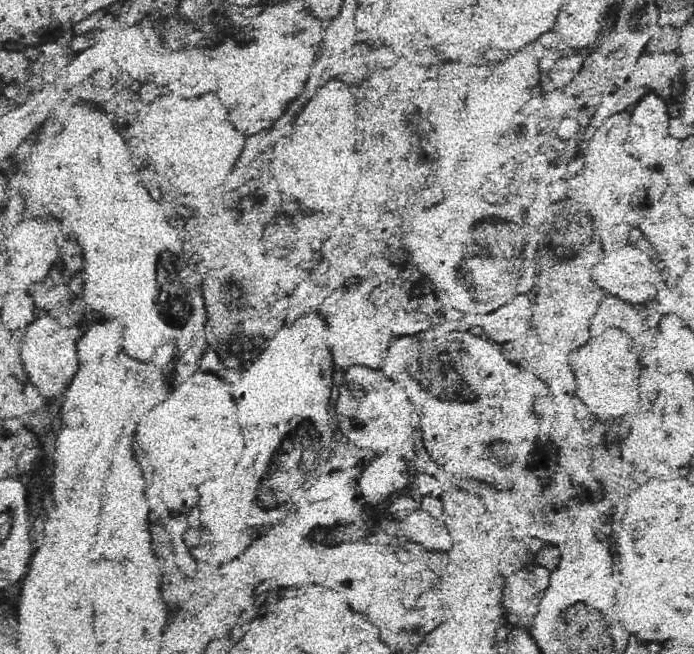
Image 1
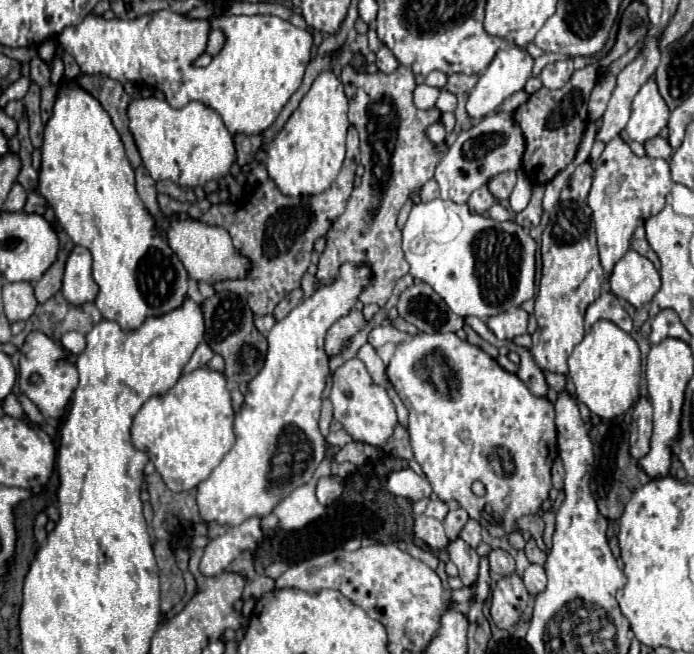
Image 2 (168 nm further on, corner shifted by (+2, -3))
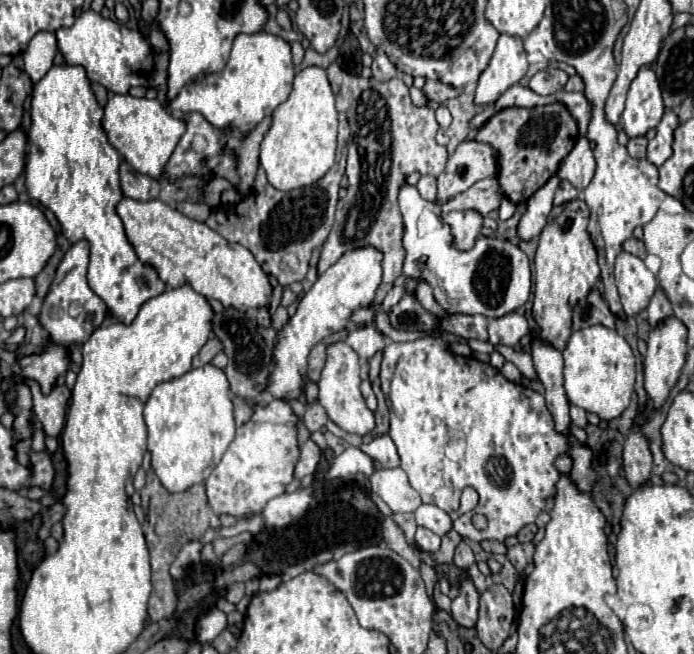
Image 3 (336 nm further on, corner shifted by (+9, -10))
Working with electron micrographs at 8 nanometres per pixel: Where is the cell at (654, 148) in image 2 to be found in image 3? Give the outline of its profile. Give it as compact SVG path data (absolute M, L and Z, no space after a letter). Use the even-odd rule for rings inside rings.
M639 136L637 140L629 140L627 152L629 152L633 158L645 160L645 158L647 158L647 138L645 138L645 136Z

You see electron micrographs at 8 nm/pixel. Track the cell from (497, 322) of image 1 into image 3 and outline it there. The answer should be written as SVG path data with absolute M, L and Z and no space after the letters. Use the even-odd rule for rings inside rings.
M517 312L505 314L497 320L489 320L489 342L493 346L497 346L497 344L515 346L515 344L519 344L519 340L525 334L529 334L527 320Z

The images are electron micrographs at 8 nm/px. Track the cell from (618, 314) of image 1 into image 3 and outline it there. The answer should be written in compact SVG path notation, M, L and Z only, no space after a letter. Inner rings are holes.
M593 290L585 300L581 300L573 310L573 330L589 328L595 324L603 324L607 328L615 328L615 318L607 306L607 302L601 298L597 290Z

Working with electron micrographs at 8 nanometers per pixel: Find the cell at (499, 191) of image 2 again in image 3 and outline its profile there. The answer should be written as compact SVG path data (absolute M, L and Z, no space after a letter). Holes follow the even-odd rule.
M489 176L485 180L479 180L473 184L469 190L461 192L461 196L455 196L449 200L449 204L441 206L443 216L449 214L451 210L477 210L483 216L487 216L491 210L497 210L503 200L499 180L497 176Z

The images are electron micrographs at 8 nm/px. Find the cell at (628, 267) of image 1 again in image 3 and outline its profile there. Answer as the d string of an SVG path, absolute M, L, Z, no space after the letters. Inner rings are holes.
M625 250L615 260L615 284L627 316L635 316L645 310L657 290L653 272L647 270L643 260Z

